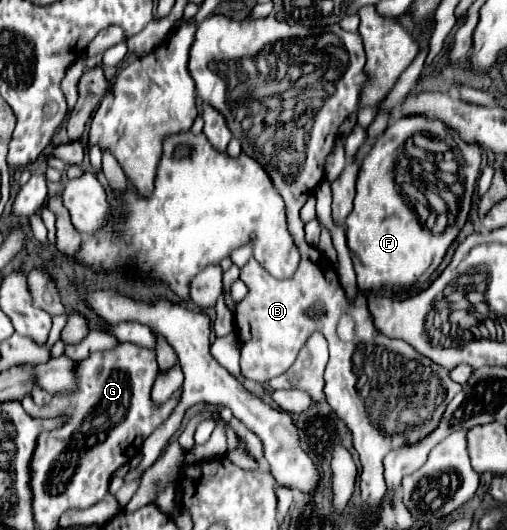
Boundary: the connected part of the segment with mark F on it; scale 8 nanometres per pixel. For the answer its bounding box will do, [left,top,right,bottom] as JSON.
[344,115,482,291]

